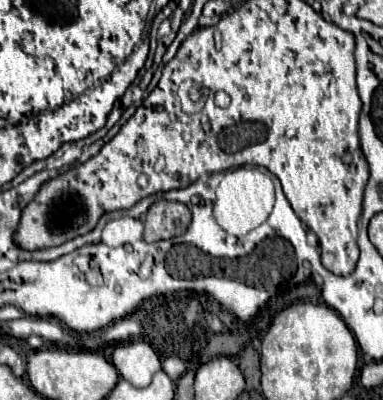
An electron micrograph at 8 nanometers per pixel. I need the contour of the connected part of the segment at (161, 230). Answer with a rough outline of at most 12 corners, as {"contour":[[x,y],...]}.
{"contour":[[156,201],[144,221],[144,241],[178,237],[192,213],[174,201]]}

